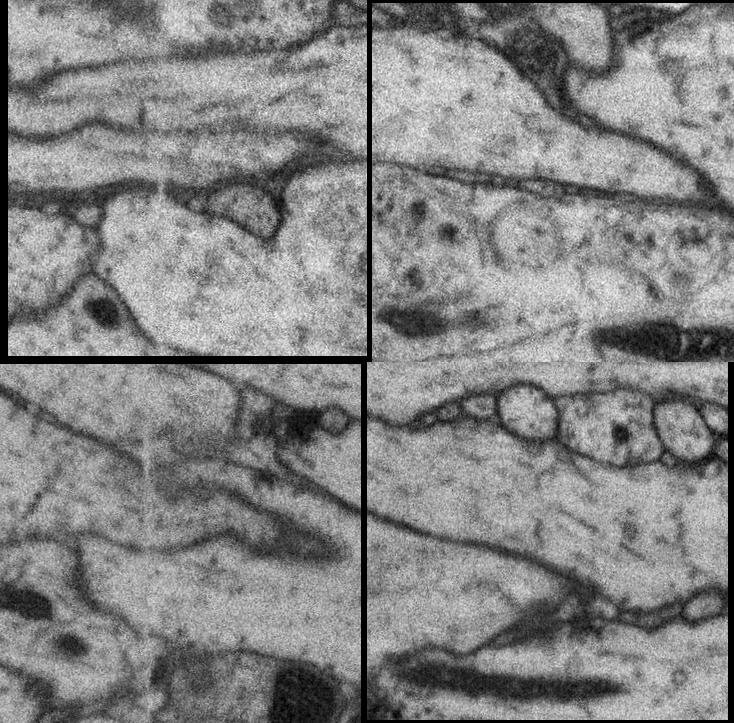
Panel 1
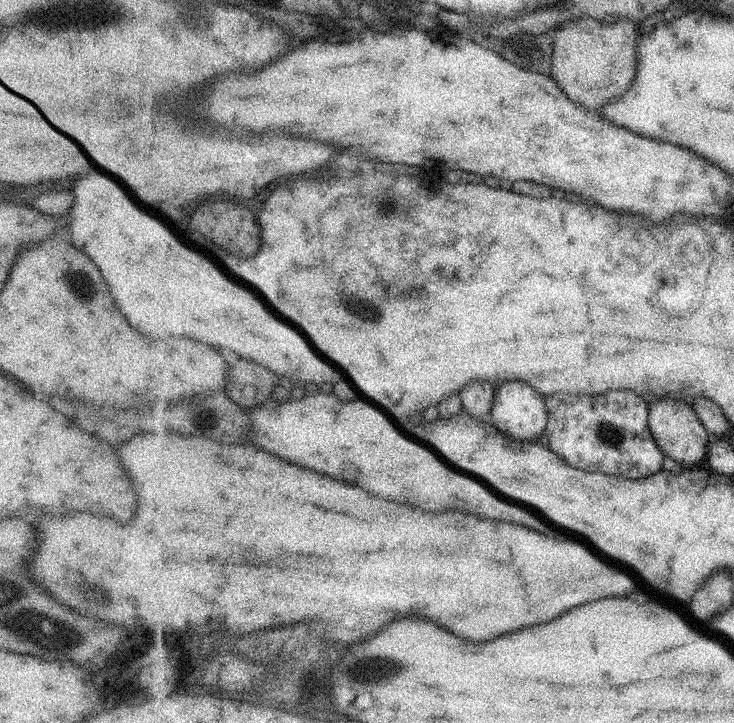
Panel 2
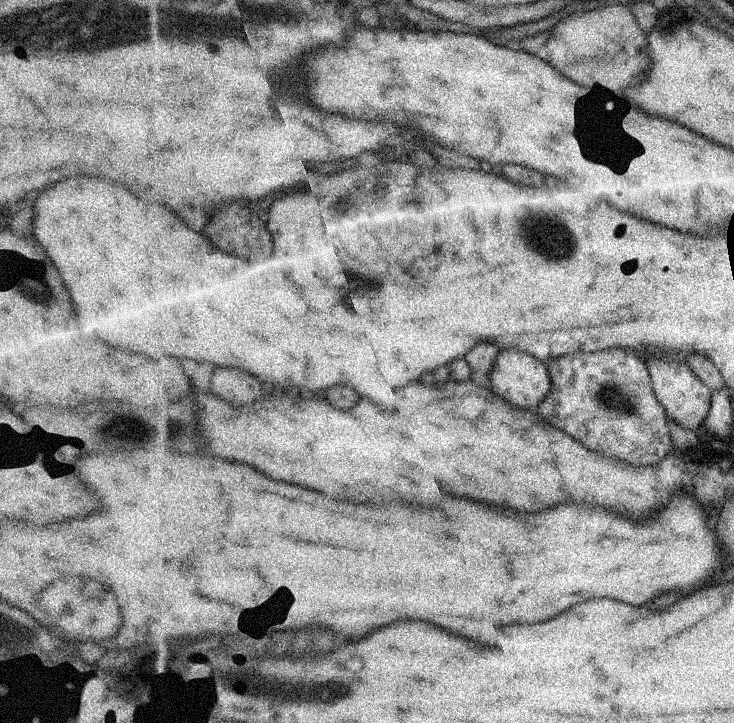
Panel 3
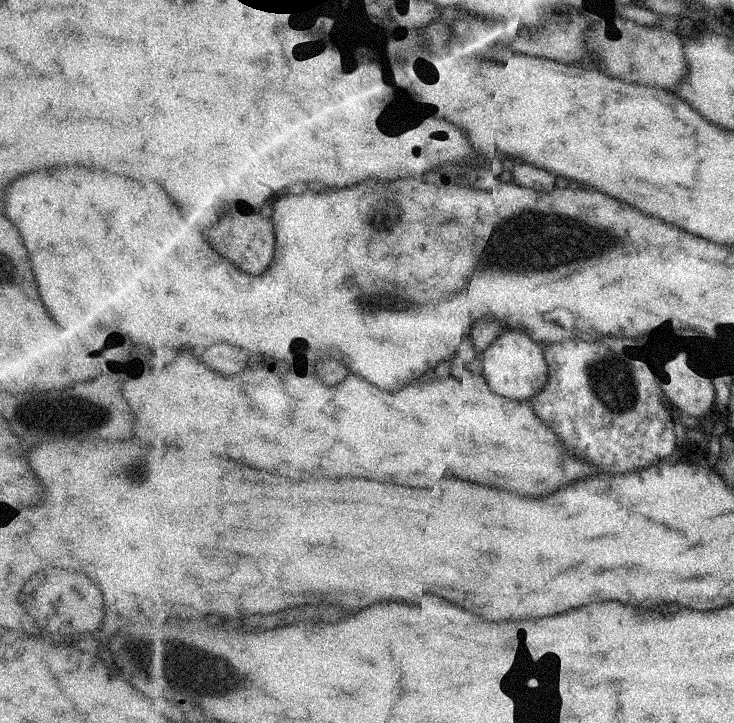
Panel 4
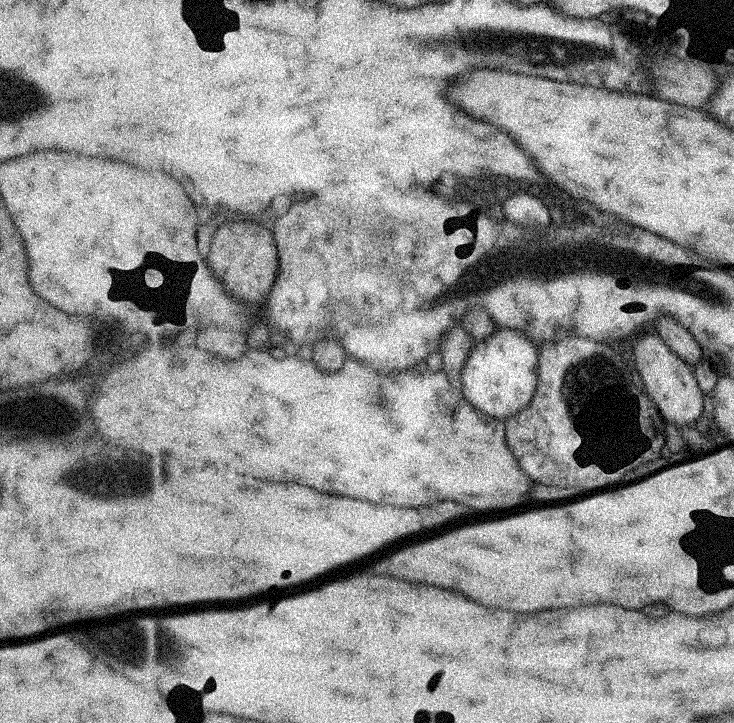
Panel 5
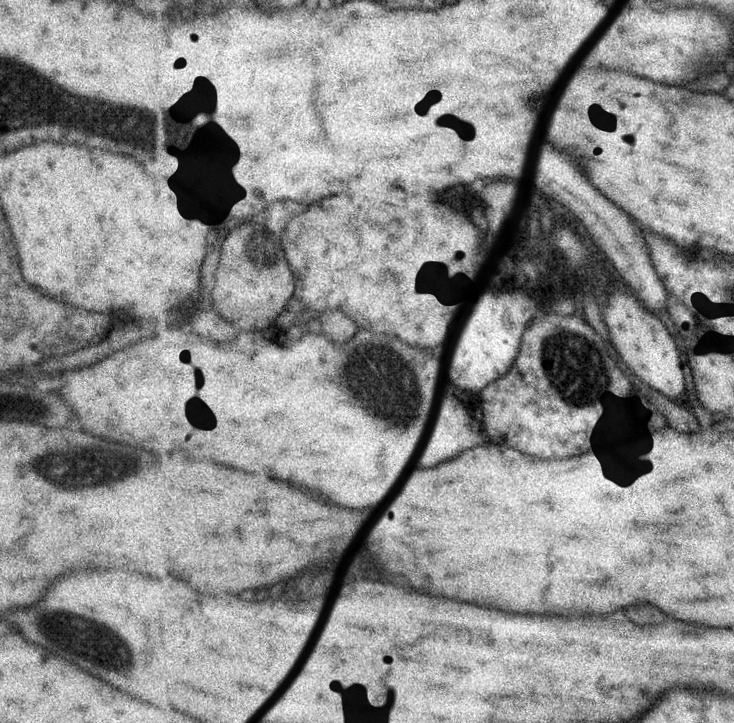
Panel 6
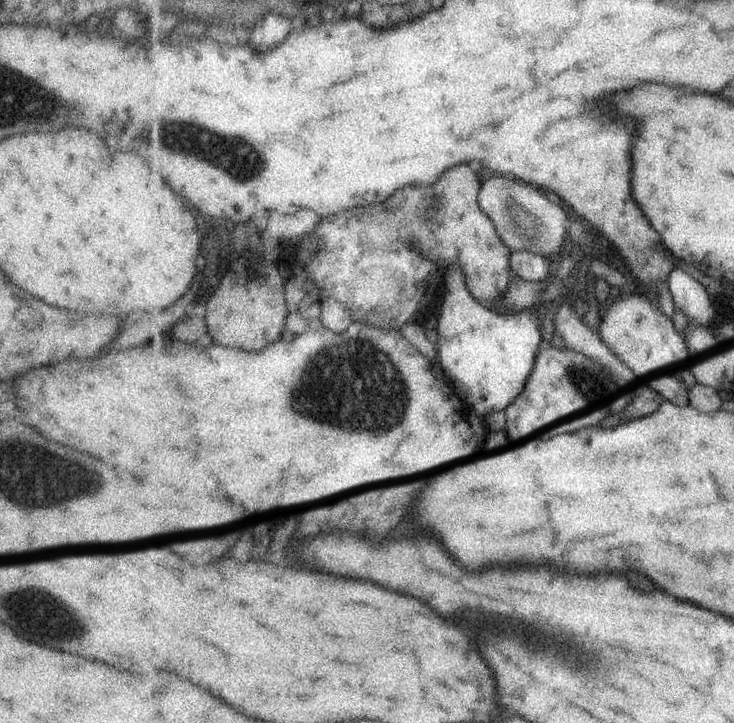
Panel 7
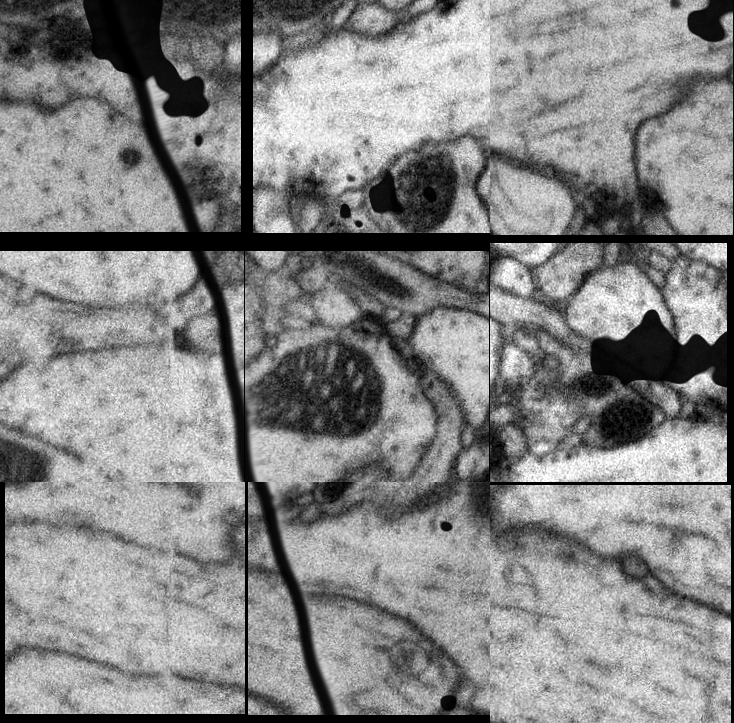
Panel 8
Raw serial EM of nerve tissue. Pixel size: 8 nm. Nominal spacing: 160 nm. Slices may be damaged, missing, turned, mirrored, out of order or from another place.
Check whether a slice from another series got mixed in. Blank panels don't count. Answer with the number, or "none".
none

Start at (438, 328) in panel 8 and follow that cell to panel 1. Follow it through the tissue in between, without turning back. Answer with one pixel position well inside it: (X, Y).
(526, 409)

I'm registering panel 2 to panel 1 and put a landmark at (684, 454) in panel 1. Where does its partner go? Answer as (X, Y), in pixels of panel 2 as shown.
(682, 470)

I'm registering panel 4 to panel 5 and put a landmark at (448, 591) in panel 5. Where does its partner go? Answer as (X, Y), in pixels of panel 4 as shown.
(457, 598)

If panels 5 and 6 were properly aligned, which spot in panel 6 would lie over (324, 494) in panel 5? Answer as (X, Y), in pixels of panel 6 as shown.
(336, 483)

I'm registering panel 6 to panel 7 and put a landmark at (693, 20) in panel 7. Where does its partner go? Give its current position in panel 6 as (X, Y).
(680, 9)

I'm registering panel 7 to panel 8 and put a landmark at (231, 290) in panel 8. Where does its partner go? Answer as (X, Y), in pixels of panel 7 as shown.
(253, 290)

